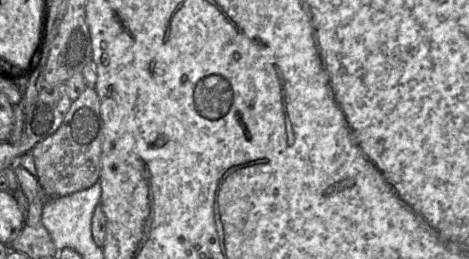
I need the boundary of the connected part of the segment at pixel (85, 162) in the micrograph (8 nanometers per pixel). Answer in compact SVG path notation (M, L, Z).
M86 87L71 103L60 127L31 150L37 179L48 197L69 195L94 185L100 177L103 133L100 100L93 87Z

